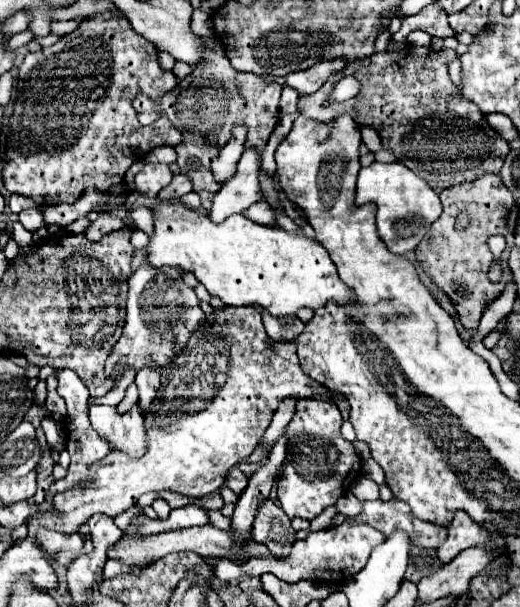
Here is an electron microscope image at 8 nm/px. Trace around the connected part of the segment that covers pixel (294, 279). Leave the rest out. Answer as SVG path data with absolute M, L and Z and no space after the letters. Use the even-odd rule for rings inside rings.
M162 204L154 210L154 234L144 254L156 268L176 266L180 272L192 272L212 296L218 296L228 306L258 306L272 316L288 316L300 308L322 308L330 300L348 306L354 304L354 292L338 278L334 262L320 242L304 234L290 234L280 226L256 224L242 214L232 214L224 222L214 224L206 214L184 208L182 204Z

